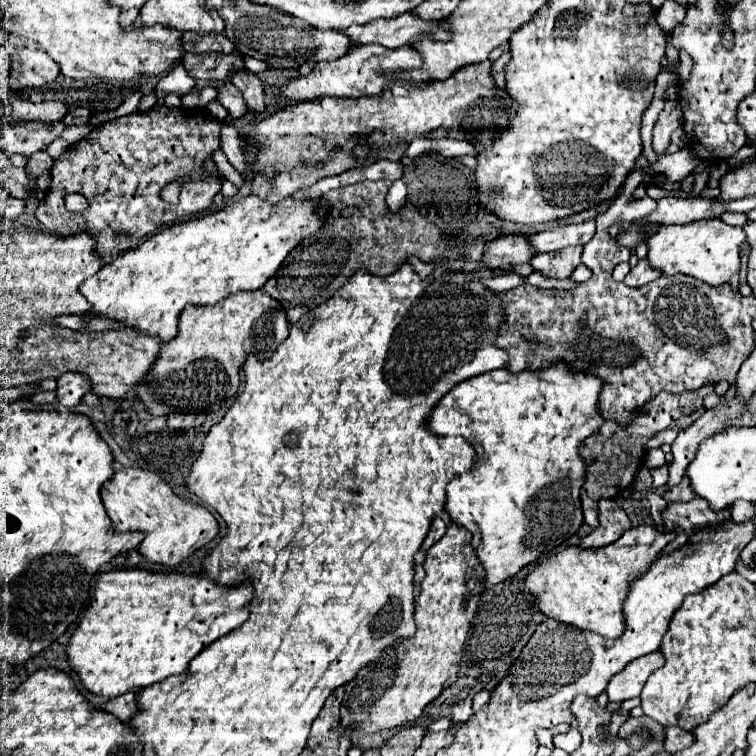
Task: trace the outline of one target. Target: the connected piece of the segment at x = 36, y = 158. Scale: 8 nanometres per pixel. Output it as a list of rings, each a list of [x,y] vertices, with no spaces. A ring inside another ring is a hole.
[[[45,150],[35,152],[31,155],[27,164],[30,178],[37,179],[40,175],[48,173],[51,170],[53,164],[53,159]]]

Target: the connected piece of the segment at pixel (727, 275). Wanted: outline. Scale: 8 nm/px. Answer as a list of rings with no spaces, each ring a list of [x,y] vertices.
[[[719,218],[697,220],[683,226],[661,226],[649,240],[647,262],[667,276],[687,274],[711,286],[729,282],[739,272],[739,248],[745,242],[745,232],[739,226],[729,226]]]

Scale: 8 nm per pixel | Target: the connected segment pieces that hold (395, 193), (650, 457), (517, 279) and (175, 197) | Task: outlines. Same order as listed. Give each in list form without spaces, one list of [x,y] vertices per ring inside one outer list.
[[[401,180],[393,182],[386,196],[386,203],[392,212],[397,212],[404,206],[407,200],[407,187]]]
[[[661,448],[652,449],[647,453],[645,466],[650,470],[658,468],[664,464],[666,464],[665,453]]]
[[[509,273],[506,275],[494,277],[494,278],[483,278],[481,283],[485,288],[490,288],[492,290],[503,292],[511,288],[515,288],[521,284],[524,284],[526,277],[520,276],[516,273]]]
[[[179,182],[167,184],[167,186],[161,190],[161,198],[163,198],[165,202],[169,202],[169,204],[177,204],[177,202],[179,202],[179,188],[181,188]]]

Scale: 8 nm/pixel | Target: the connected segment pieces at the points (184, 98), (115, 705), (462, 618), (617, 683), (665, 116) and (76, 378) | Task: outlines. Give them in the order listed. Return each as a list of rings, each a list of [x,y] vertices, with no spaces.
[[[210,87],[210,91],[203,89],[200,91],[190,92],[181,96],[182,106],[189,109],[202,109],[206,105],[215,100],[218,94],[216,88]]]
[[[127,692],[117,696],[115,700],[109,700],[101,706],[101,710],[115,714],[121,722],[127,722],[135,714],[135,692]]]
[[[449,524],[445,536],[427,550],[423,568],[425,578],[415,600],[417,632],[399,646],[387,648],[375,666],[371,662],[345,686],[341,700],[343,730],[355,726],[361,734],[373,734],[415,722],[423,708],[457,680],[463,646],[483,594],[481,582],[485,578],[483,564],[471,548],[471,532],[467,534],[465,528]]]
[[[659,650],[651,652],[643,658],[637,658],[635,662],[631,662],[631,666],[627,666],[627,670],[615,674],[615,678],[611,680],[611,684],[607,686],[609,700],[623,702],[623,700],[639,696],[649,674],[655,672],[657,668],[661,668],[663,664],[665,664],[665,658]]]
[[[667,100],[665,108],[661,110],[657,122],[655,122],[655,130],[653,130],[653,148],[657,154],[665,154],[667,146],[669,146],[669,138],[671,132],[683,124],[683,112],[679,110],[679,102],[677,100]]]
[[[63,374],[57,378],[57,402],[61,406],[75,406],[81,402],[81,398],[89,392],[89,384],[87,384],[87,378],[83,374]]]

